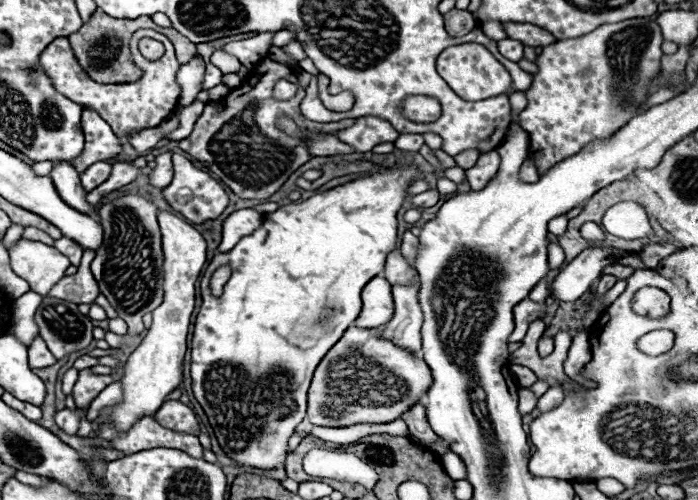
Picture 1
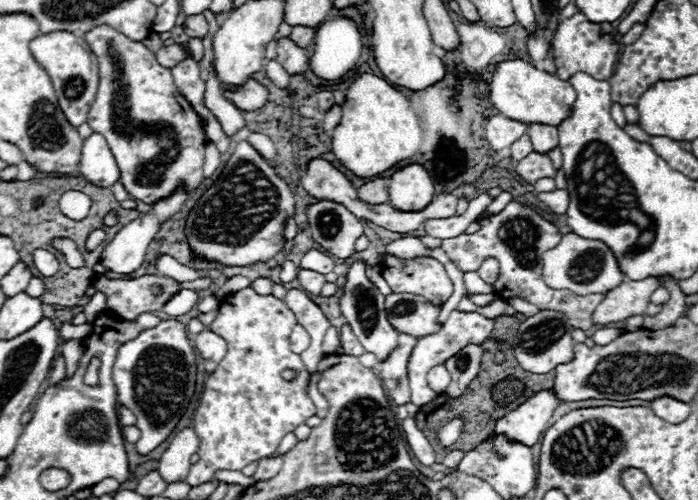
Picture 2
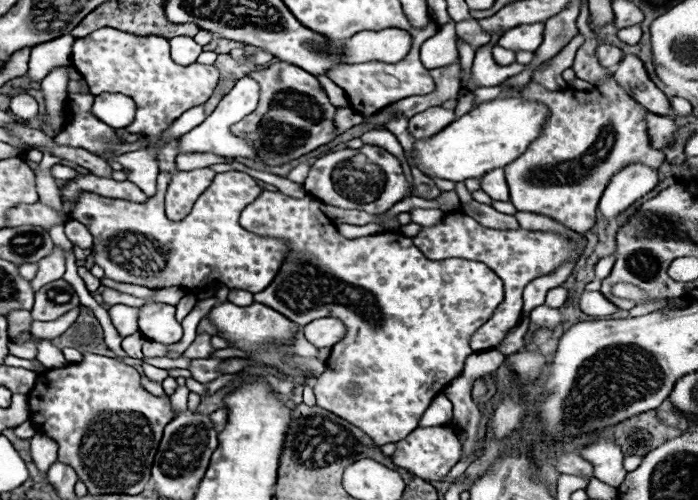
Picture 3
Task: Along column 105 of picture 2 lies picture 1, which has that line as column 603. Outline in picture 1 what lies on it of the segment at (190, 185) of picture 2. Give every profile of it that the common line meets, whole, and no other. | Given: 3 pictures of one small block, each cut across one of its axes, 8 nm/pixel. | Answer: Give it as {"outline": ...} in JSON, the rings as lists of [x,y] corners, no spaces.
{"outline":[[[632,18],[618,24],[604,24],[590,34],[570,40],[558,40],[546,46],[536,58],[538,72],[532,74],[532,86],[524,90],[528,100],[520,112],[520,126],[530,134],[528,154],[538,166],[540,174],[550,170],[556,162],[578,154],[588,142],[608,138],[636,116],[640,104],[650,96],[648,86],[660,70],[662,32],[652,18]]]}

